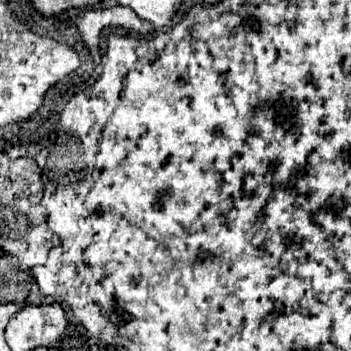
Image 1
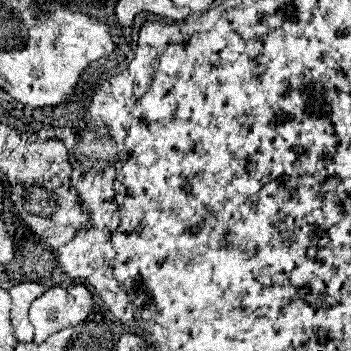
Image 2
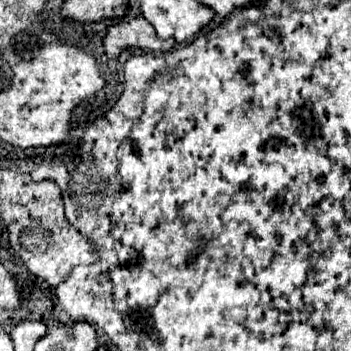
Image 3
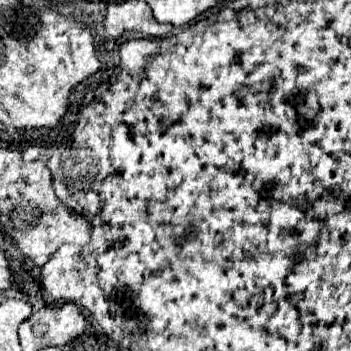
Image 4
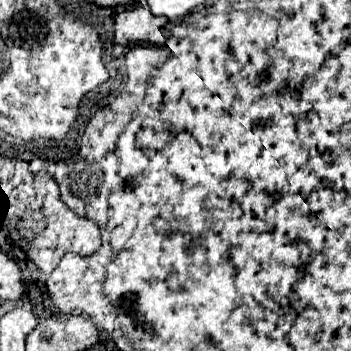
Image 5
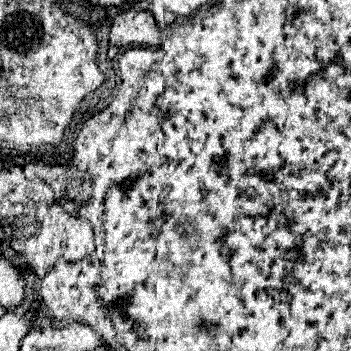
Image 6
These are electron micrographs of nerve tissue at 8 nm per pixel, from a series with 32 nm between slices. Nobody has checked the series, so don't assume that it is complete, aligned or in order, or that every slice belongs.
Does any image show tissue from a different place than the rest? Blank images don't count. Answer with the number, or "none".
none

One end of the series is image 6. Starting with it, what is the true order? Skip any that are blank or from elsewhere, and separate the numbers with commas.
6, 5, 4, 3, 2, 1

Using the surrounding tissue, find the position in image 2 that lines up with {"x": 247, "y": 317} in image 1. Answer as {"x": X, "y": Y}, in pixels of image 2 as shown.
{"x": 271, "y": 303}

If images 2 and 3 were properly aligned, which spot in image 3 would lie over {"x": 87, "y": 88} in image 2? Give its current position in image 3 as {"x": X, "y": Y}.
{"x": 76, "y": 123}

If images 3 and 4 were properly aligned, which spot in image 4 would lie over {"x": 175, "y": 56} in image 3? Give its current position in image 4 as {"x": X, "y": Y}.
{"x": 171, "y": 40}

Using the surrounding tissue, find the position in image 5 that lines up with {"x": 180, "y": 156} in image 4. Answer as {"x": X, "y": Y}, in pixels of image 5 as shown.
{"x": 186, "y": 164}

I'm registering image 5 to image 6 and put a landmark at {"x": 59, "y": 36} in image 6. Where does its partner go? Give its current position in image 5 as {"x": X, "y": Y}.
{"x": 66, "y": 34}

